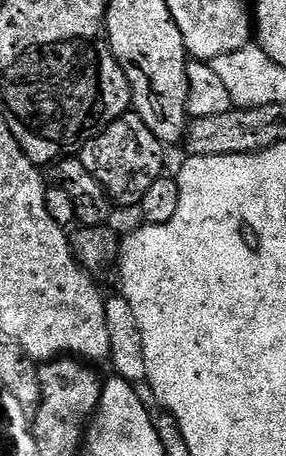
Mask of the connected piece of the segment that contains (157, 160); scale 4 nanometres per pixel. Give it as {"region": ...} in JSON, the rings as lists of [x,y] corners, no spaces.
{"region":[[[128,112],[110,126],[103,126],[87,140],[82,145],[80,157],[84,168],[88,168],[88,172],[100,180],[111,203],[137,207],[150,185],[163,177],[166,154],[162,150],[165,150],[164,143],[152,136],[152,128],[148,128],[138,114]]]}

